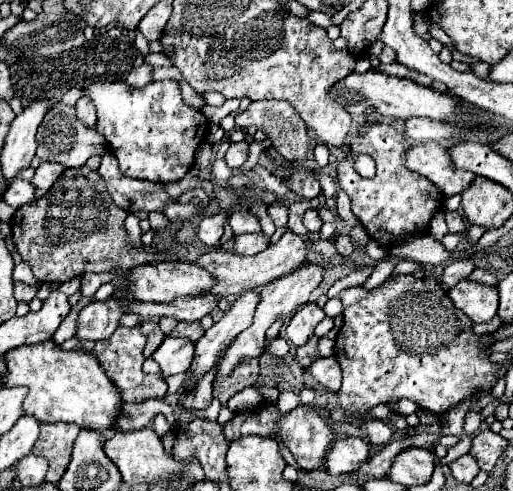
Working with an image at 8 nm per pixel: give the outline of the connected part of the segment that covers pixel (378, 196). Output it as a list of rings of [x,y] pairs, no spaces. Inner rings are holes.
[[[375,122],[373,126],[359,126],[351,134],[351,152],[369,154],[377,164],[377,174],[373,178],[363,178],[355,172],[351,158],[345,158],[337,166],[339,186],[349,194],[353,204],[353,214],[361,220],[367,234],[379,244],[391,246],[393,242],[403,242],[419,232],[425,232],[433,214],[441,210],[443,198],[435,184],[409,168],[405,168],[405,152],[413,146],[411,140],[395,130],[391,124]]]

